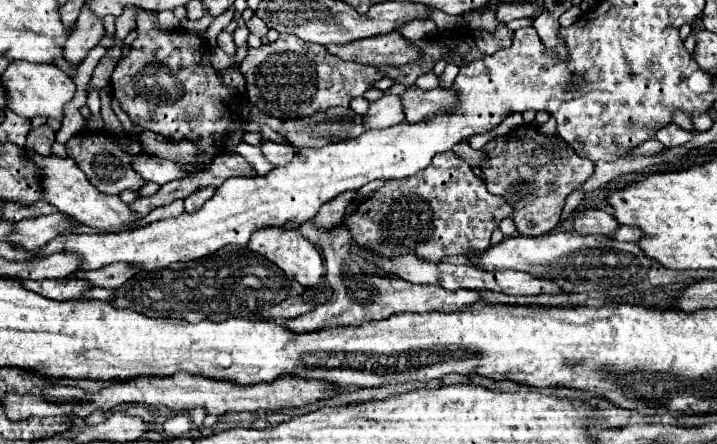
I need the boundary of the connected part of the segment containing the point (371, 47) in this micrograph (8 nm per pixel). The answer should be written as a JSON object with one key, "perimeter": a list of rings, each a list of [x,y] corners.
{"perimeter":[[[388,33],[388,35],[376,35],[360,41],[350,41],[348,45],[326,45],[328,53],[344,59],[344,61],[356,61],[362,65],[404,65],[410,61],[416,61],[420,57],[420,51],[414,43],[404,39],[400,33]]]}

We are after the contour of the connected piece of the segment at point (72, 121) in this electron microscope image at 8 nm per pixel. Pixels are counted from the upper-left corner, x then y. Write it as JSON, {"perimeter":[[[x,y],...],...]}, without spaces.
{"perimeter":[[[76,69],[72,81],[76,85],[76,97],[72,97],[68,109],[64,109],[62,127],[56,131],[56,141],[60,143],[66,143],[70,137],[78,135],[86,127],[86,119],[80,115],[80,107],[86,105],[86,85],[90,83],[90,77],[86,77],[84,69]]]}

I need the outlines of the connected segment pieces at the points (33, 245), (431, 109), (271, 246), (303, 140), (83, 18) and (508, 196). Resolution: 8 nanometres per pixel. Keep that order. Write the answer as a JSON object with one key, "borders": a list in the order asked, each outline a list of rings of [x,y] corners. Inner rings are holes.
{"borders":[[[[64,213],[24,219],[14,225],[16,225],[16,237],[12,237],[12,241],[16,241],[16,245],[20,245],[22,249],[38,249],[40,245],[46,245],[50,239],[58,237],[64,229],[76,227],[68,223]]],[[[412,85],[400,93],[400,99],[402,99],[404,115],[406,115],[408,123],[416,123],[422,119],[436,117],[438,113],[450,111],[456,105],[458,95],[452,89],[448,89],[448,91],[446,89],[422,91],[420,87]]],[[[258,229],[256,233],[252,233],[250,241],[248,241],[248,249],[264,255],[266,259],[270,259],[272,263],[276,263],[286,277],[298,281],[304,287],[314,287],[318,285],[318,281],[324,275],[324,261],[320,251],[316,249],[316,245],[312,245],[308,239],[302,237],[302,233],[298,229]]],[[[326,109],[312,117],[284,121],[280,135],[294,147],[324,147],[360,137],[362,131],[362,119],[352,109]]],[[[84,5],[82,13],[74,25],[74,31],[68,35],[68,41],[64,45],[64,59],[72,67],[78,67],[86,59],[88,51],[100,43],[104,33],[106,31],[102,27],[102,19],[94,17],[92,11],[88,9],[88,5]]],[[[518,127],[508,135],[488,141],[482,147],[482,153],[486,155],[486,161],[484,165],[480,165],[480,169],[484,173],[488,191],[496,197],[504,197],[504,201],[512,205],[510,219],[514,221],[516,231],[526,237],[550,233],[560,221],[560,211],[566,197],[594,173],[594,163],[578,157],[572,147],[560,141],[558,135],[542,137],[538,133],[536,137],[536,133],[528,131],[518,133]],[[510,139],[514,139],[514,143],[510,143]],[[518,139],[520,143],[516,143]]]]}

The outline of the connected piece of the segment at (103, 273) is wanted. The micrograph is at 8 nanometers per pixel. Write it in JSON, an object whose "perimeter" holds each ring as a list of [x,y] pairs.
{"perimeter":[[[106,265],[104,269],[96,269],[92,273],[72,273],[68,279],[88,279],[92,287],[106,287],[106,289],[116,289],[124,281],[132,277],[132,269],[128,265]]]}

